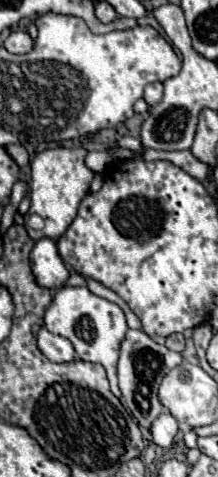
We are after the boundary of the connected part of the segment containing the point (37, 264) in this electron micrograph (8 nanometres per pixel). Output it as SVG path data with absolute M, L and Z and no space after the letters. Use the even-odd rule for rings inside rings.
M42 238L34 244L30 252L30 266L36 276L36 284L42 288L58 290L66 284L70 276L62 258L58 256L54 240L50 238Z

